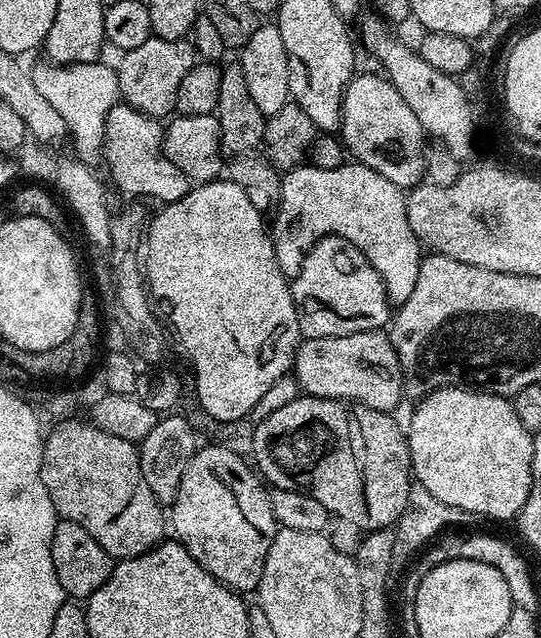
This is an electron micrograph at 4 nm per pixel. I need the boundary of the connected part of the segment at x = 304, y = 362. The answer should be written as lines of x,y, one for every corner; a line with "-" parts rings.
382,330
299,341
292,373
299,391
312,398
340,398
394,412
404,395
404,375
396,348

